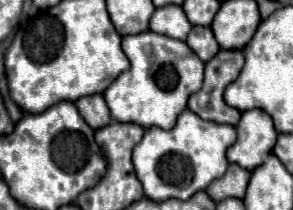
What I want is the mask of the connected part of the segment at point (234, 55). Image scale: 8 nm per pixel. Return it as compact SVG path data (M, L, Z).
M236 49L218 51L218 55L210 59L210 63L206 63L204 85L196 95L190 95L188 109L196 113L200 119L236 125L240 119L240 111L228 107L222 95L226 85L230 85L240 75L242 67L244 67L242 51Z

